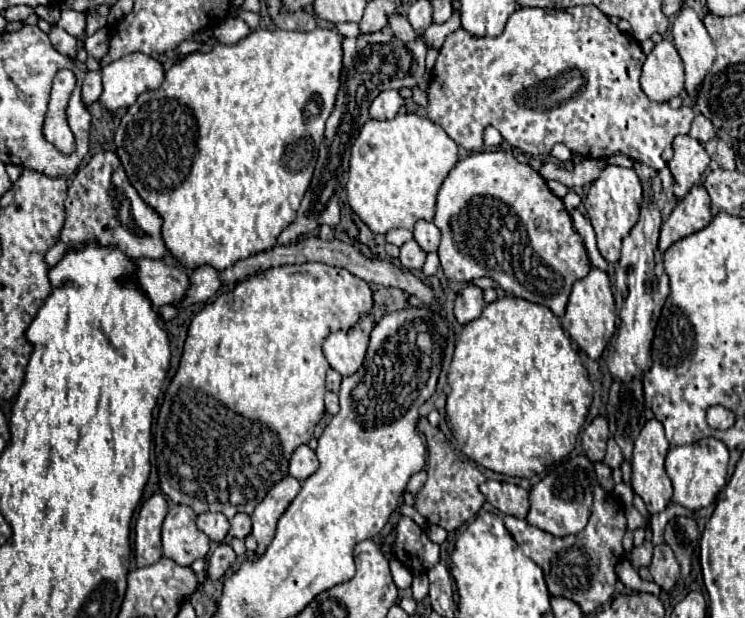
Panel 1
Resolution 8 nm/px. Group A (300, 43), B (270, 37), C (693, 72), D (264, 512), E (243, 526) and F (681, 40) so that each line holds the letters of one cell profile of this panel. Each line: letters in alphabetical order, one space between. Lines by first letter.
A B
C F
D
E

